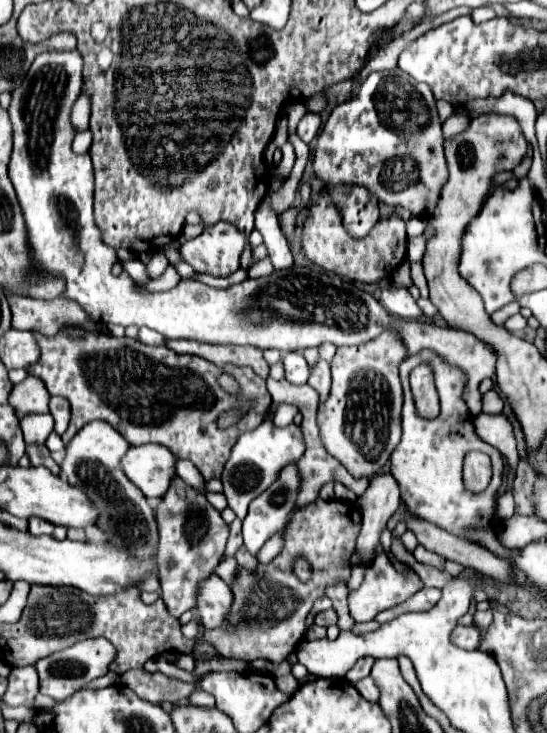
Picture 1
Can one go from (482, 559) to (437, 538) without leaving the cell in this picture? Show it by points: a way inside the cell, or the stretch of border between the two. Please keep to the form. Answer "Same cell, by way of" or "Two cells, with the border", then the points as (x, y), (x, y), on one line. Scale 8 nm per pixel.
Same cell, by way of (459, 548)

